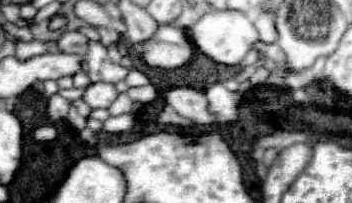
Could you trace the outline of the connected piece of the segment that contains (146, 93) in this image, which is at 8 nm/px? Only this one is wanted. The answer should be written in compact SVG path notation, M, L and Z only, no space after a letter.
M148 84L148 86L144 86L144 88L130 88L130 90L128 90L128 96L130 96L132 100L138 100L138 102L148 104L148 102L152 102L152 100L158 96L158 92L156 92L156 88L154 88L152 84Z

